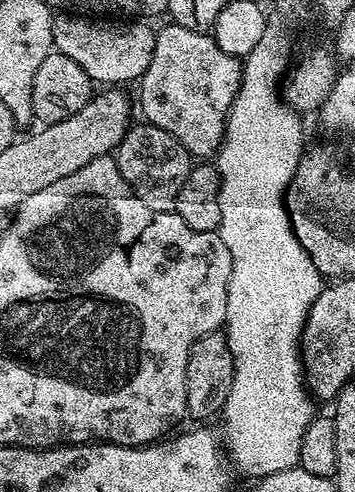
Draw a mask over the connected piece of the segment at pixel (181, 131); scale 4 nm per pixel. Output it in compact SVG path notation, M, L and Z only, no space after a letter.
M171 22L163 31L157 32L152 61L140 80L142 88L138 91L138 99L142 102L141 118L172 133L172 137L176 137L176 141L180 141L180 145L184 145L184 149L188 149L191 156L217 156L222 139L226 136L226 118L240 89L242 64L243 60L239 56L224 53L224 49L216 45L213 34L184 29Z

